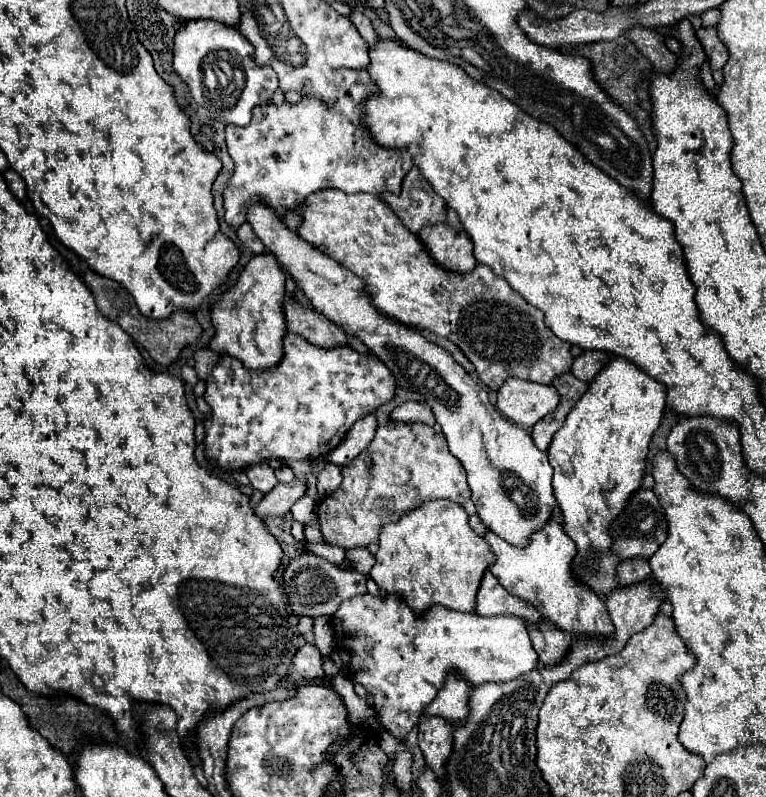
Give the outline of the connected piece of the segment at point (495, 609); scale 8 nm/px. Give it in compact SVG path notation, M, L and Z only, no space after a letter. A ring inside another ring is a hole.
M487 571L481 581L479 593L477 593L477 609L475 611L483 617L499 615L499 601L503 601L503 599L505 599L503 585L491 571Z

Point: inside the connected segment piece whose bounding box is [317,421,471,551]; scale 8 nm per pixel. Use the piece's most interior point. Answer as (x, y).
(408, 463)

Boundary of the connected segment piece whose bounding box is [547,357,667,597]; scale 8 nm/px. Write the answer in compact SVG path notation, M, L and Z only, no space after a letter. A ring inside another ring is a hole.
M613 357L589 383L589 389L569 411L565 425L553 435L553 441L547 449L549 463L555 469L553 493L559 503L567 535L573 537L577 545L577 557L573 559L573 573L579 581L583 581L603 597L615 589L617 585L615 569L619 565L619 559L609 553L611 547L609 523L617 517L617 513L623 511L629 497L641 485L645 457L649 453L649 441L661 423L667 405L665 399L667 399L667 387L663 383L651 379L647 373L637 369L637 365L633 365L625 357Z

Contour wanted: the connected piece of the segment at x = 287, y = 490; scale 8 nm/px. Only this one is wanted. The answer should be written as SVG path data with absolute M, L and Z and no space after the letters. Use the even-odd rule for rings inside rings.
M293 481L293 483L277 483L271 493L263 497L259 505L255 505L255 515L261 517L263 521L267 517L285 517L293 503L307 491L307 485L303 481Z

